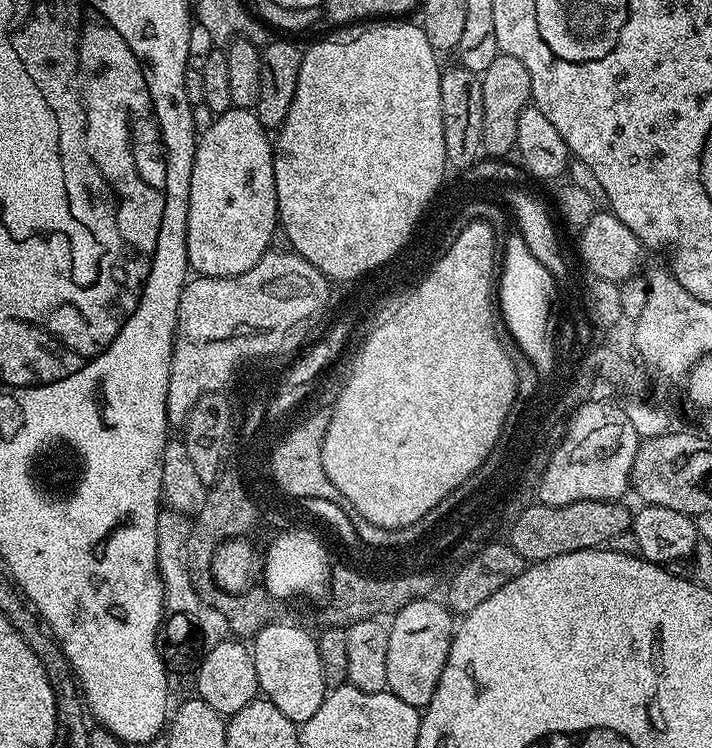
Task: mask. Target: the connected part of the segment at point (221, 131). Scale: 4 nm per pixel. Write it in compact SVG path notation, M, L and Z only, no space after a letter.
M232 107L229 112L221 112L213 120L216 121L205 132L203 129L202 135L196 141L196 153L194 154L194 162L192 163L192 177L190 178L190 190L188 191L188 233L186 234L186 242L188 243L188 263L193 273L202 276L227 278L227 276L246 274L246 270L250 270L250 266L257 264L265 252L271 249L272 235L276 233L278 227L276 187L274 186L274 162L272 161L274 144L270 139L269 133L258 122L255 111Z

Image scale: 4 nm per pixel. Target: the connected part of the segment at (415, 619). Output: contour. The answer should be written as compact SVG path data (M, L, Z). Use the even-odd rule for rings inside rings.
M419 598L402 606L402 610L392 616L390 642L386 646L387 691L421 710L430 702L430 698L434 698L434 690L438 686L438 678L442 678L454 635L453 613L436 600Z

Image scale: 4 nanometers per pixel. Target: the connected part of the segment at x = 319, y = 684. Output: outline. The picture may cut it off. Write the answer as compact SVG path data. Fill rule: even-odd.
M270 622L250 640L250 651L254 658L254 674L258 674L258 686L263 699L269 700L290 722L303 726L318 714L326 695L322 678L322 662L318 662L316 636L308 630L277 628Z

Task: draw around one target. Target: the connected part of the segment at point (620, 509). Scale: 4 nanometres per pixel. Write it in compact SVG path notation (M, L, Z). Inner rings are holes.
M583 500L570 502L570 506L546 506L533 504L522 513L522 519L515 523L516 530L511 542L525 552L529 562L558 558L558 554L570 554L583 548L602 548L611 545L632 526L633 513L628 512L624 502L615 500Z

